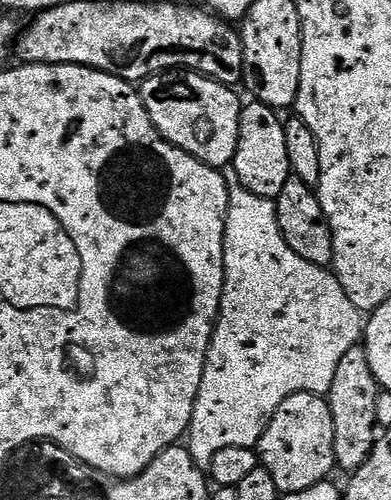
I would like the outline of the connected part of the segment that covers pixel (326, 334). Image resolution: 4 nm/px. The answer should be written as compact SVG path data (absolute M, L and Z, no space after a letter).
M228 166L222 169L222 174L227 187L231 189L229 210L225 222L225 242L223 243L223 293L219 303L219 317L215 320L211 345L203 363L201 390L197 390L191 427L185 433L185 446L191 451L193 462L197 462L197 466L204 470L210 469L213 454L217 454L217 450L225 450L225 446L255 448L260 438L265 434L273 414L277 414L277 410L281 406L281 402L285 402L285 398L302 392L326 397L328 390L333 386L333 373L337 371L337 365L341 362L341 358L345 358L345 354L349 354L349 350L357 347L365 336L364 313L360 312L357 306L353 306L353 302L349 302L349 294L345 294L345 290L336 278L334 271L330 267L313 266L313 262L305 262L305 258L301 258L301 254L293 254L293 250L289 250L289 242L285 242L285 238L279 229L275 202L261 198L250 192L248 188L240 186L234 167Z

